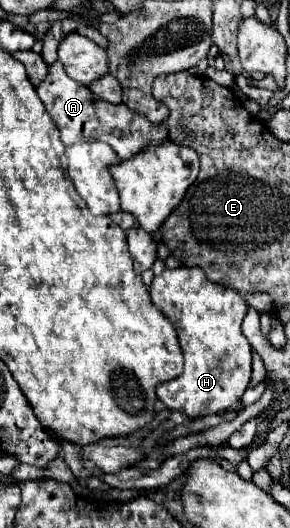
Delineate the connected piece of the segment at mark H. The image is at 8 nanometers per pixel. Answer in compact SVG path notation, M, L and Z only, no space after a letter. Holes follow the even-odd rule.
M199 267L165 269L149 287L153 305L175 325L183 349L183 373L157 387L157 397L173 411L195 419L231 409L251 381L251 345L241 331L245 299L231 287L211 283ZM231 359L231 361L229 361ZM231 365L231 367L229 367Z

